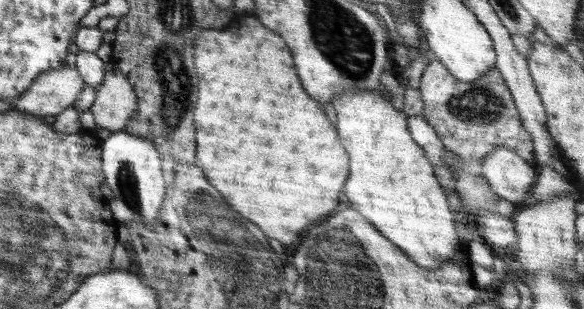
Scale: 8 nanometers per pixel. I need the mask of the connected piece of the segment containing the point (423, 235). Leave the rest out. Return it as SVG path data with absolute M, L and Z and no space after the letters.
M382 89L364 90L363 92L346 92L332 98L331 105L337 114L339 138L349 154L349 180L343 186L347 200L357 208L357 212L369 218L371 224L395 246L399 246L417 266L421 268L439 268L456 254L454 216L447 206L445 189L435 177L433 164L427 160L425 152L411 137L407 122L408 115L396 111L389 97L382 94Z

